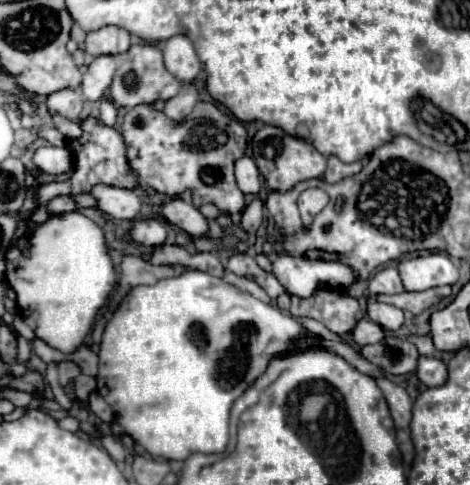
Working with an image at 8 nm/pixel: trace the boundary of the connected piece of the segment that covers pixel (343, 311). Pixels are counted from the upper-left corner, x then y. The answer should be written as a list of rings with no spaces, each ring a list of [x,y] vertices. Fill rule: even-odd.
[[[318,290],[318,294],[312,294],[310,298],[292,296],[290,314],[312,316],[338,336],[352,332],[354,324],[362,318],[358,300],[342,290]]]

